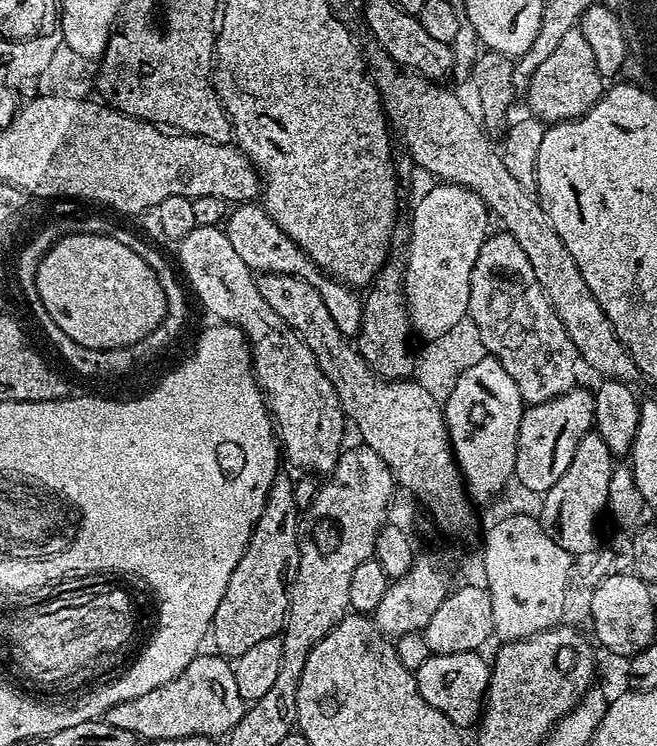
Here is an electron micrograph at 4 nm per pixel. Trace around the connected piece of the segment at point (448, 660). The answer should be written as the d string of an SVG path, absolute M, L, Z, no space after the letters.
M476 650L438 652L422 662L422 666L414 674L422 698L426 698L426 702L430 702L434 710L442 710L442 714L446 714L446 718L450 718L450 722L454 722L461 730L467 730L471 724L473 727L481 717L480 691L483 691L485 671L490 664L480 655Z

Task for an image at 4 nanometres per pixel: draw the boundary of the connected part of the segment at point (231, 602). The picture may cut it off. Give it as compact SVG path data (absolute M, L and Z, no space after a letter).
M277 474L268 490L268 497L264 499L262 512L258 514L254 530L250 534L250 542L242 558L238 558L238 566L234 566L234 574L230 574L230 582L226 582L226 594L222 594L222 602L218 602L218 610L214 610L210 640L216 643L215 651L219 655L235 658L241 656L246 650L252 649L257 642L281 635L284 619L288 617L290 590L298 574L299 557L300 534L298 505L294 498L294 480L293 477Z

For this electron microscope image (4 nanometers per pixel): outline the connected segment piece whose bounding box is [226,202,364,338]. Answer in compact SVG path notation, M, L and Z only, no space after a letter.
M256 202L235 205L226 217L226 231L230 246L234 246L238 258L242 258L242 262L246 262L253 273L286 274L310 282L310 286L314 286L318 294L322 294L322 302L326 302L326 310L330 310L330 318L334 318L334 326L338 326L341 334L352 338L359 332L360 319L364 313L361 297L349 285L333 280L331 276L321 272L320 267L272 221L263 206Z

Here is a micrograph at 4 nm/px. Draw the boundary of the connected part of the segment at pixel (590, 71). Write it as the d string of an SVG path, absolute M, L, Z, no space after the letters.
M574 27L563 35L562 42L551 52L550 58L539 65L527 79L526 88L528 104L532 107L531 115L544 122L577 120L599 102L606 91L606 80L600 75L594 62L594 50L590 50L590 42L586 42L579 27Z

